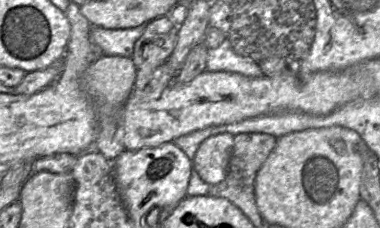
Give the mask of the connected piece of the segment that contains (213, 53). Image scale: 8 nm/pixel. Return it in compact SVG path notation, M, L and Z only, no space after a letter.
M226 37L219 47L207 51L206 70L227 71L249 77L264 76L257 62L249 57L238 55Z

